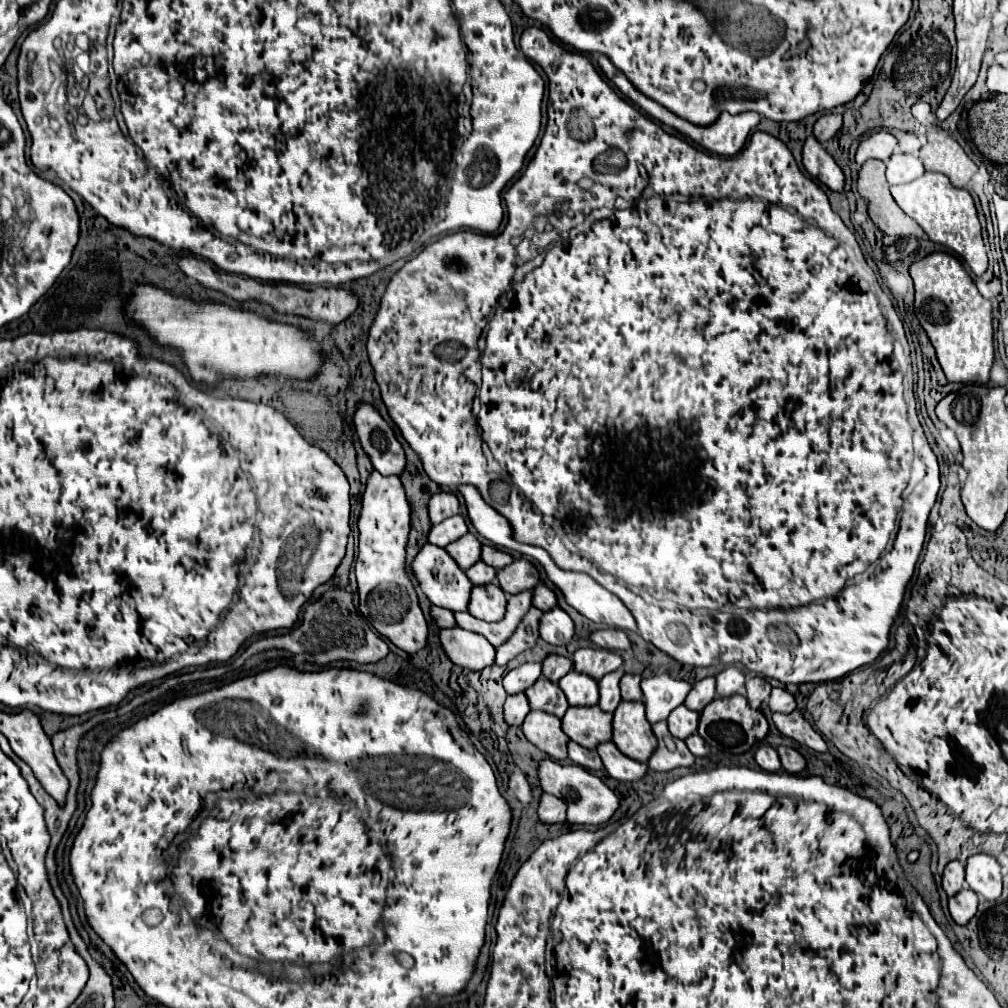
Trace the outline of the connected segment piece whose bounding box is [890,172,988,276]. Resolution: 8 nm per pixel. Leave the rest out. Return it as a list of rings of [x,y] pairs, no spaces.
[[[926,172],[908,184],[892,186],[890,192],[892,192],[896,204],[912,220],[916,220],[922,226],[922,230],[928,234],[928,238],[932,242],[954,250],[970,266],[970,270],[976,276],[982,276],[986,272],[988,258],[986,258],[986,250],[984,250],[984,242],[982,242],[982,230],[980,230],[974,200],[968,190],[952,186],[944,174]]]

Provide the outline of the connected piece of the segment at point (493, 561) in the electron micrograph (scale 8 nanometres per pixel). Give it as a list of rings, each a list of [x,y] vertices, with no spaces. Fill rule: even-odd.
[[[484,544],[480,560],[486,562],[488,566],[492,566],[492,568],[504,568],[504,566],[508,566],[512,562],[512,556],[498,550],[498,548],[494,548],[494,546],[490,546],[490,544]]]

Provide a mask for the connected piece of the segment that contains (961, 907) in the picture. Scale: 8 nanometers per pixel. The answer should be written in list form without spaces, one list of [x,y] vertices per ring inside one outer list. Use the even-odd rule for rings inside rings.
[[[970,888],[960,890],[956,896],[948,900],[948,910],[950,910],[952,920],[962,926],[968,924],[970,918],[976,914],[976,906],[978,906],[978,896]]]

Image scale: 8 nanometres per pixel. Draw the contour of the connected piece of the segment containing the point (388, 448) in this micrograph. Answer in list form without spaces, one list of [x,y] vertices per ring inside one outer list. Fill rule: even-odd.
[[[368,402],[356,404],[352,426],[360,440],[362,450],[366,452],[366,456],[372,460],[372,466],[380,474],[400,476],[404,472],[406,466],[404,450],[396,440],[390,424],[380,416],[380,412],[372,404]]]

